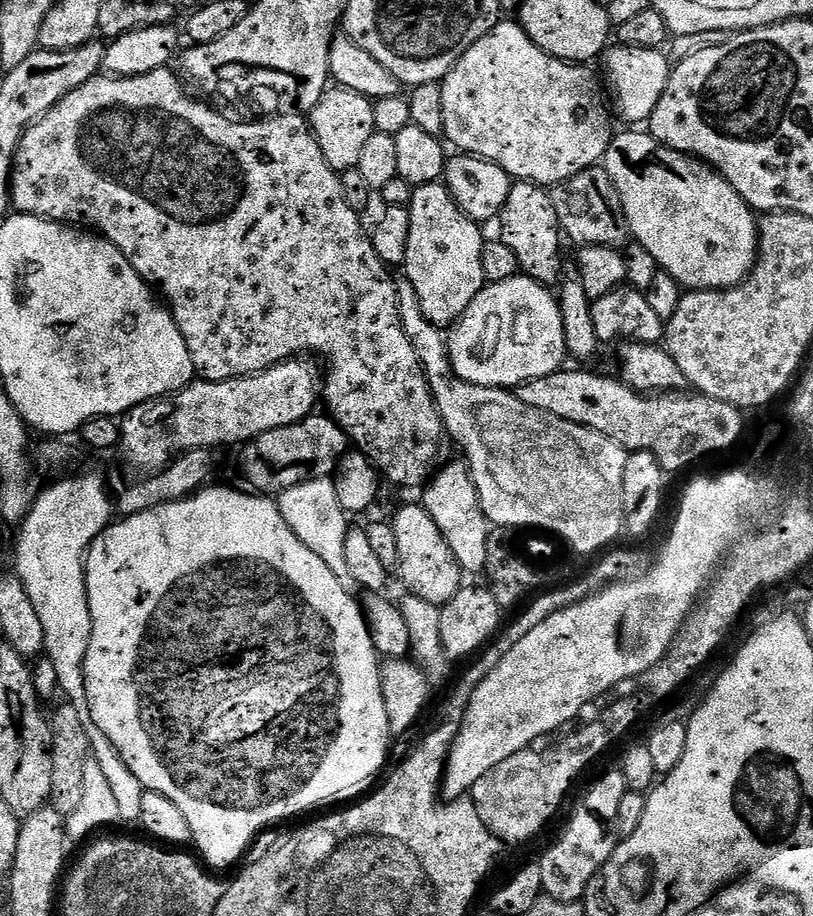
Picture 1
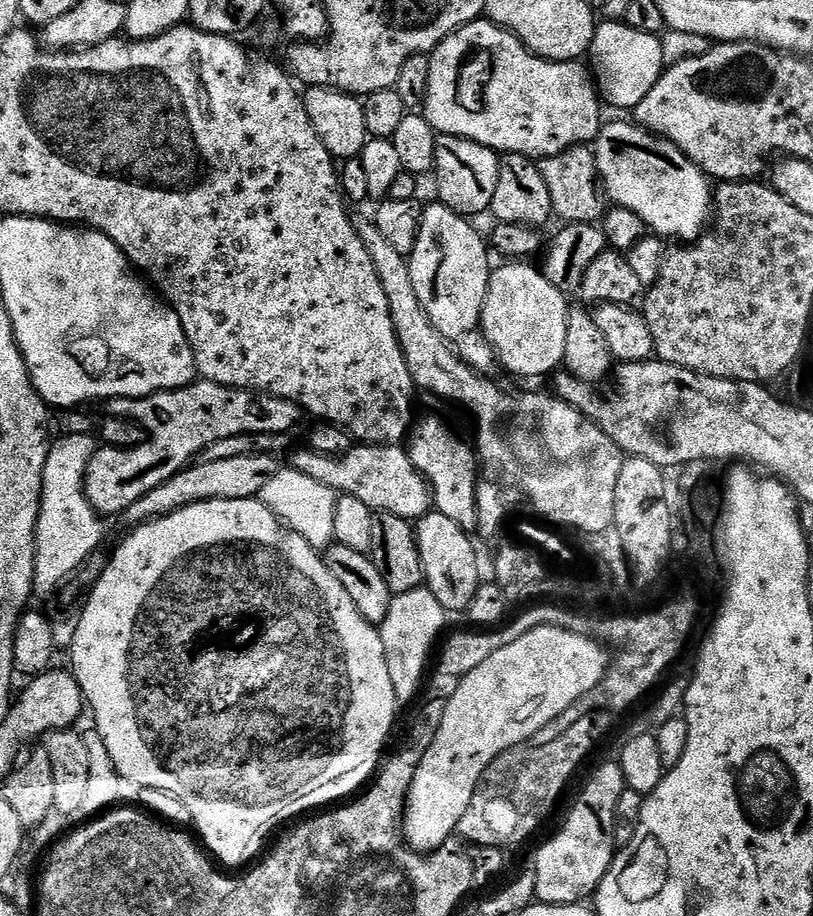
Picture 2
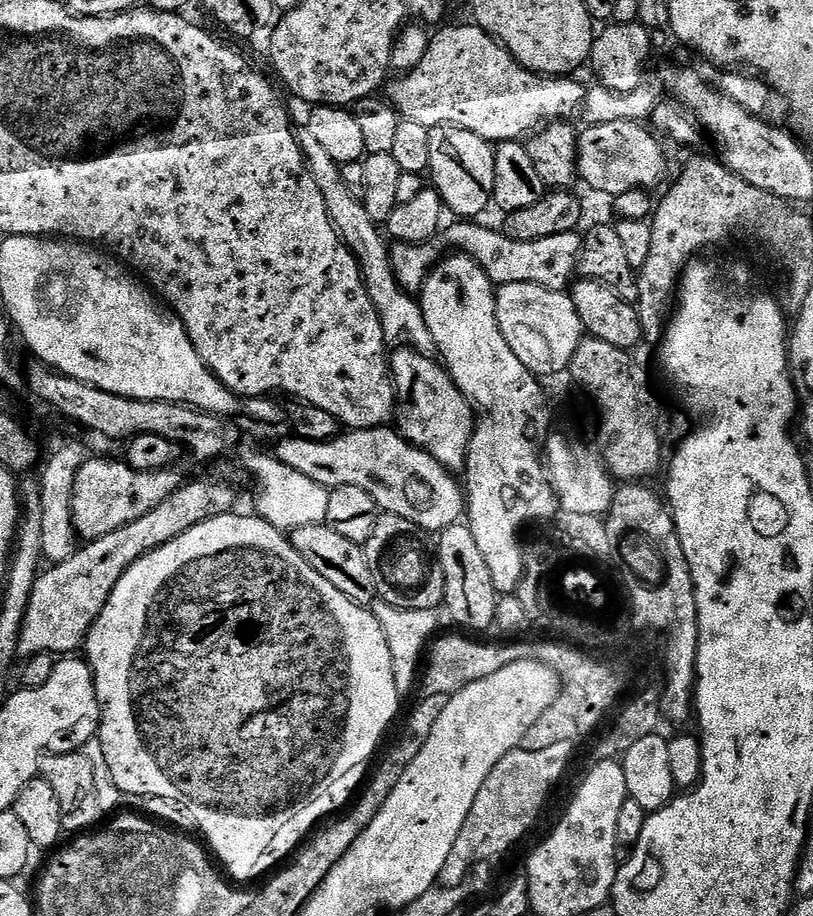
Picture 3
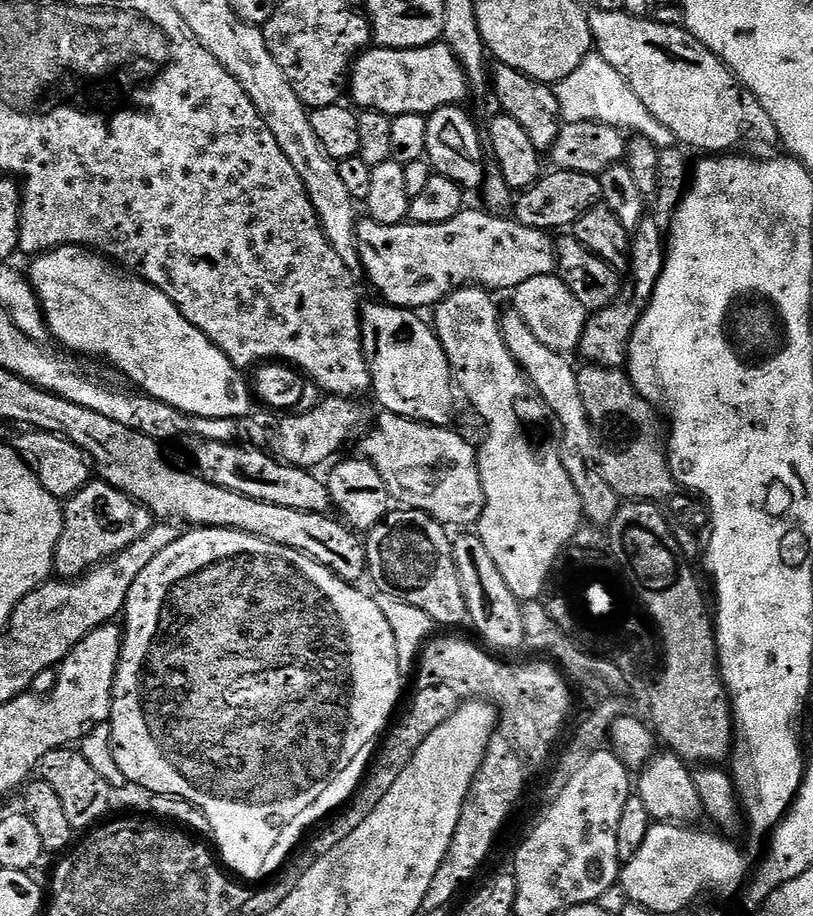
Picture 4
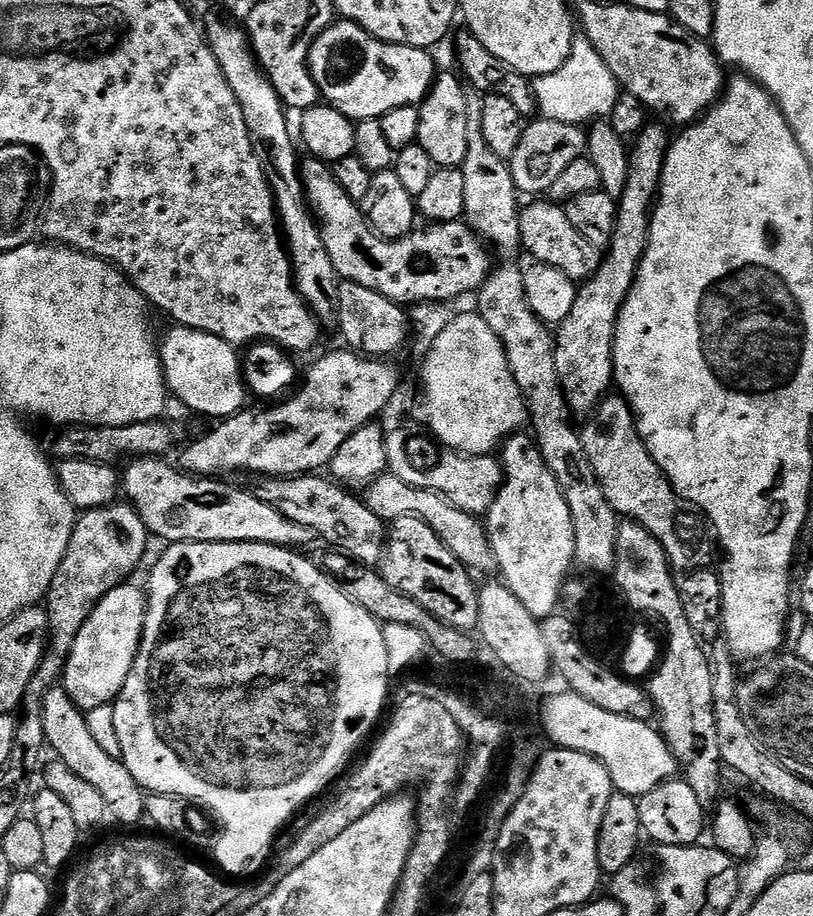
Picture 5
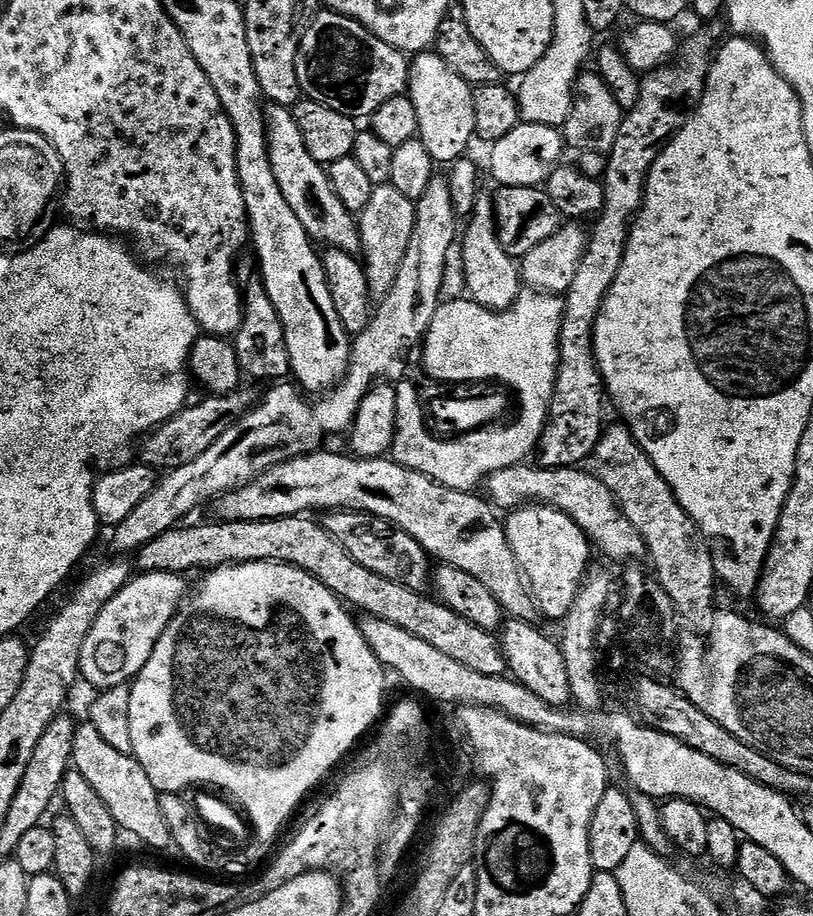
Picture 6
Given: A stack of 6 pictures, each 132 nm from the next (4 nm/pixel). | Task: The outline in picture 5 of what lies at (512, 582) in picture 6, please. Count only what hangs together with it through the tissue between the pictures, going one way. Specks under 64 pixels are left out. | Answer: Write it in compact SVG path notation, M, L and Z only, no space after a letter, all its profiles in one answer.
M385 474L368 485L366 503L385 522L397 520L399 516L422 518L422 522L426 522L430 530L434 530L434 534L450 550L450 554L454 554L454 558L461 560L465 568L473 573L493 571L496 568L496 556L488 541L487 527L477 517L471 516L466 510L458 510L458 506L436 492L415 488L394 475Z

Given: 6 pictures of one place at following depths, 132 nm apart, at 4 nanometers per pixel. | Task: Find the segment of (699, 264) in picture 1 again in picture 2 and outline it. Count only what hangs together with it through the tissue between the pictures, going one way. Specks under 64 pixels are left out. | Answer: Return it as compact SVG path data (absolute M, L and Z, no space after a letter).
M632 122L629 124L605 123L596 135L594 151L600 171L600 182L607 199L615 207L625 208L636 214L649 233L661 238L677 236L680 239L677 241L680 242L695 242L704 235L714 212L713 185L709 177L704 175L703 170L694 162L690 162L690 158L686 158L686 154L682 154L682 150L675 148L669 140L661 140L660 137L644 131Z

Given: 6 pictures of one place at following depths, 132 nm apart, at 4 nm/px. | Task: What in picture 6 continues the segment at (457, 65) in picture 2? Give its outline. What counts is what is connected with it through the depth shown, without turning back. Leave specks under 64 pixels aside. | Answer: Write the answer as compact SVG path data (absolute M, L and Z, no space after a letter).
M320 10L302 38L296 69L300 91L307 99L322 106L330 106L330 110L338 110L338 114L346 114L350 119L360 122L363 121L363 116L364 119L371 118L378 106L382 106L382 102L390 102L390 98L398 98L407 93L409 63L409 57L405 53L379 40L356 20L337 12Z

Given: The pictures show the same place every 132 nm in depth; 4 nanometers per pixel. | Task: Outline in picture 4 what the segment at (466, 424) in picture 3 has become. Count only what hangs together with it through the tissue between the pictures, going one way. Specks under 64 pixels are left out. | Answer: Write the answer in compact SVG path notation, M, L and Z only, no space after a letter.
M383 302L365 303L361 307L360 337L372 379L370 392L376 395L383 411L446 428L453 423L458 392L446 350L436 337L436 329L420 316L423 315L419 311L396 308Z

